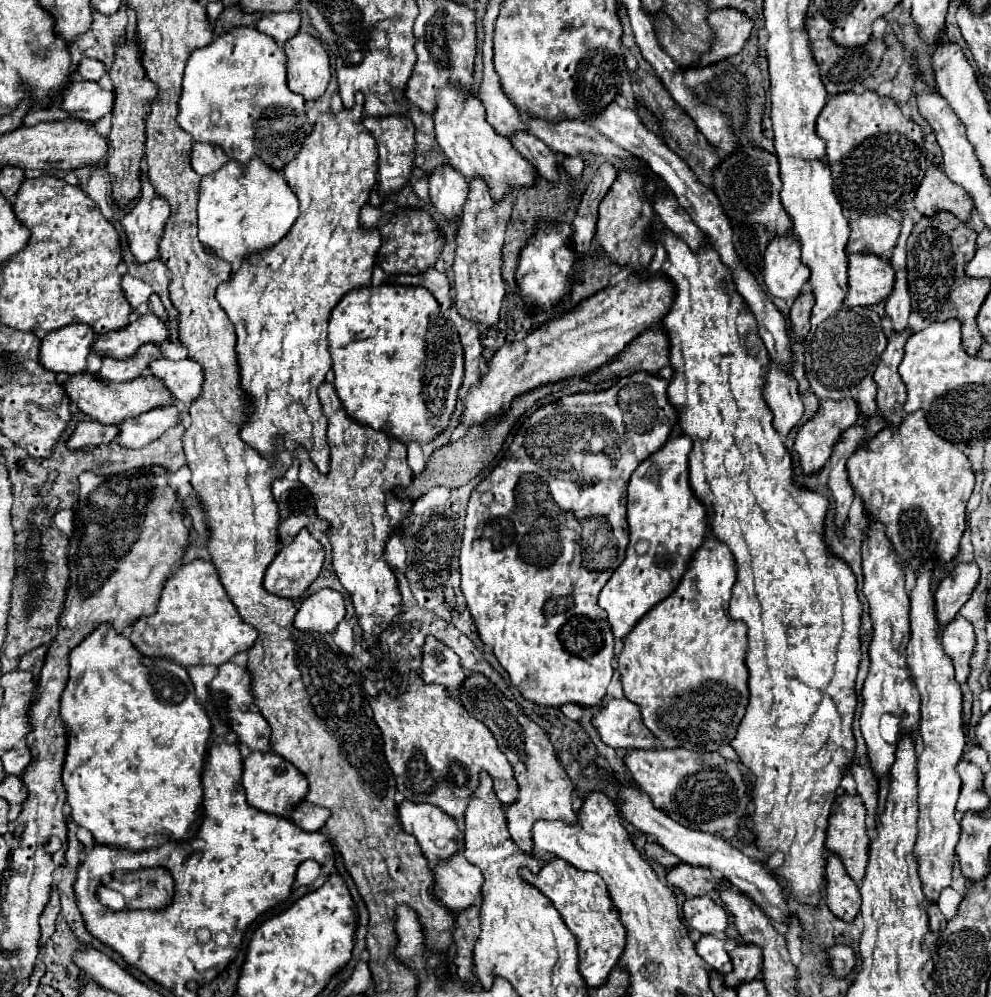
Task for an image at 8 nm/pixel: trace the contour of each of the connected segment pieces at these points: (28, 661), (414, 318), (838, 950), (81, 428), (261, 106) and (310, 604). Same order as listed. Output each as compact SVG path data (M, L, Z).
M45 645L37 647L33 653L25 653L25 657L19 661L19 669L21 671L29 671L33 677L37 677L41 673L41 665L43 665L45 653L47 653Z
M391 283L351 289L331 313L329 353L335 373L335 391L355 421L401 441L419 443L435 439L447 427L463 377L463 349L457 331L447 327L441 307L427 289Z
M841 945L841 947L833 947L829 951L829 961L833 963L833 971L839 977L845 977L847 973L851 973L851 969L855 967L855 953L853 949Z
M81 421L71 433L67 441L67 449L83 449L83 447L97 447L103 443L111 443L113 431L115 427L105 427L97 421Z
M233 27L209 45L195 49L189 55L183 75L183 93L179 101L177 123L181 125L181 129L191 133L195 141L221 145L231 159L245 163L253 155L257 155L269 167L283 169L289 163L289 157L293 157L293 153L301 149L301 141L309 133L309 123L303 109L305 99L289 91L285 69L287 57L269 35L257 31L255 27Z
M319 589L301 603L295 615L295 627L305 631L331 633L343 617L343 595L335 589Z

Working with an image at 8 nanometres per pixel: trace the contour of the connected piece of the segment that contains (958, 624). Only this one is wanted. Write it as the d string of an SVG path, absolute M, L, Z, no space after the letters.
M957 615L949 625L943 627L941 631L941 643L943 643L943 651L951 657L953 667L955 667L955 677L957 683L967 683L971 667L971 655L975 649L975 633L973 633L973 625L963 619L961 615Z

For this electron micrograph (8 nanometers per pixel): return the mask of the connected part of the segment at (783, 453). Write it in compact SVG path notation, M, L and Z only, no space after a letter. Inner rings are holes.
M659 231L657 239L665 245L667 253L669 253L669 261L661 267L661 271L675 283L675 301L671 305L671 311L665 315L663 319L663 329L669 329L669 339L673 341L673 349L671 349L671 367L675 369L673 379L669 381L669 401L673 403L673 407L679 411L679 425L683 429L685 435L691 437L693 441L693 449L689 455L689 481L691 487L695 491L695 495L703 501L705 509L707 509L707 519L711 525L713 535L717 535L735 555L737 561L737 581L733 585L733 595L731 595L731 605L729 605L729 615L733 619L743 621L749 631L749 649L747 649L747 669L749 669L749 705L745 711L743 721L739 723L737 735L731 741L731 747L739 753L741 763L745 763L751 773L757 777L755 781L755 791L753 791L753 803L755 803L755 811L749 817L753 821L753 831L755 831L755 843L759 849L763 849L767 855L773 853L775 849L785 853L785 863L775 869L775 875L781 875L789 893L801 901L801 903L809 903L815 905L821 899L821 891L823 891L823 869L825 869L825 857L823 857L823 843L825 843L825 829L827 829L827 819L831 813L831 805L835 801L835 797L841 791L841 779L843 779L843 771L849 767L851 759L853 759L853 751L855 751L855 739L851 733L851 723L853 723L853 715L855 715L855 707L857 707L857 695L855 695L855 677L857 677L857 667L859 667L859 659L861 659L861 643L859 643L859 623L861 623L861 603L857 599L857 583L855 583L855 575L851 573L851 569L837 557L831 557L829 551L825 549L825 541L823 541L823 519L827 513L827 497L807 491L803 487L797 487L793 483L793 467L791 467L791 455L783 445L783 437L777 433L777 429L773 427L773 413L771 409L765 405L765 399L761 397L761 389L763 389L763 381L765 381L765 373L767 373L767 365L769 365L769 353L761 341L761 337L757 335L757 323L753 313L749 313L749 309L743 305L741 297L737 295L737 291L733 289L733 281L729 277L729 269L725 269L725 265L721 265L721 259L717 257L717 251L707 245L705 249L701 249L701 253L693 253L681 239L677 239L677 235L673 233L665 233Z

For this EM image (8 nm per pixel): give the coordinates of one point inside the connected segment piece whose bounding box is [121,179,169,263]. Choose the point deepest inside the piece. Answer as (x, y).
(143, 225)

